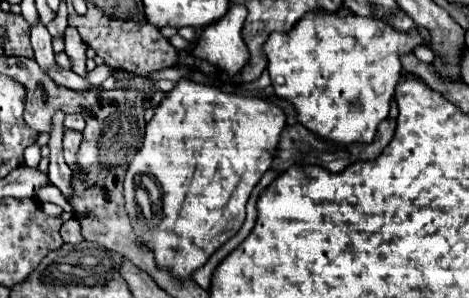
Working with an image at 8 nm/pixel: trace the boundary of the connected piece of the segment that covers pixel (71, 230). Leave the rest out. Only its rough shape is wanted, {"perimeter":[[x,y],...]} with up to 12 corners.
{"perimeter":[[77,219],[65,221],[61,237],[71,245],[81,243],[81,225]]}

